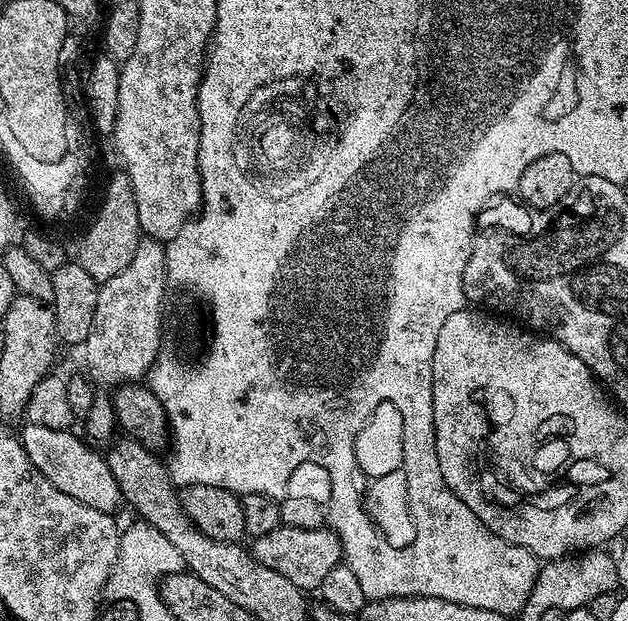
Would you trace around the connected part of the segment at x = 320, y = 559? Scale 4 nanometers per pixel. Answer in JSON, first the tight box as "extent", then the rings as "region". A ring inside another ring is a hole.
{"extent":[249,524,344,592],"region":[[[280,524],[273,532],[254,539],[250,543],[249,553],[265,568],[273,568],[273,572],[281,572],[285,580],[293,580],[293,584],[304,592],[318,591],[319,585],[344,561],[343,545],[330,528],[310,530],[309,528],[293,528]]]}

